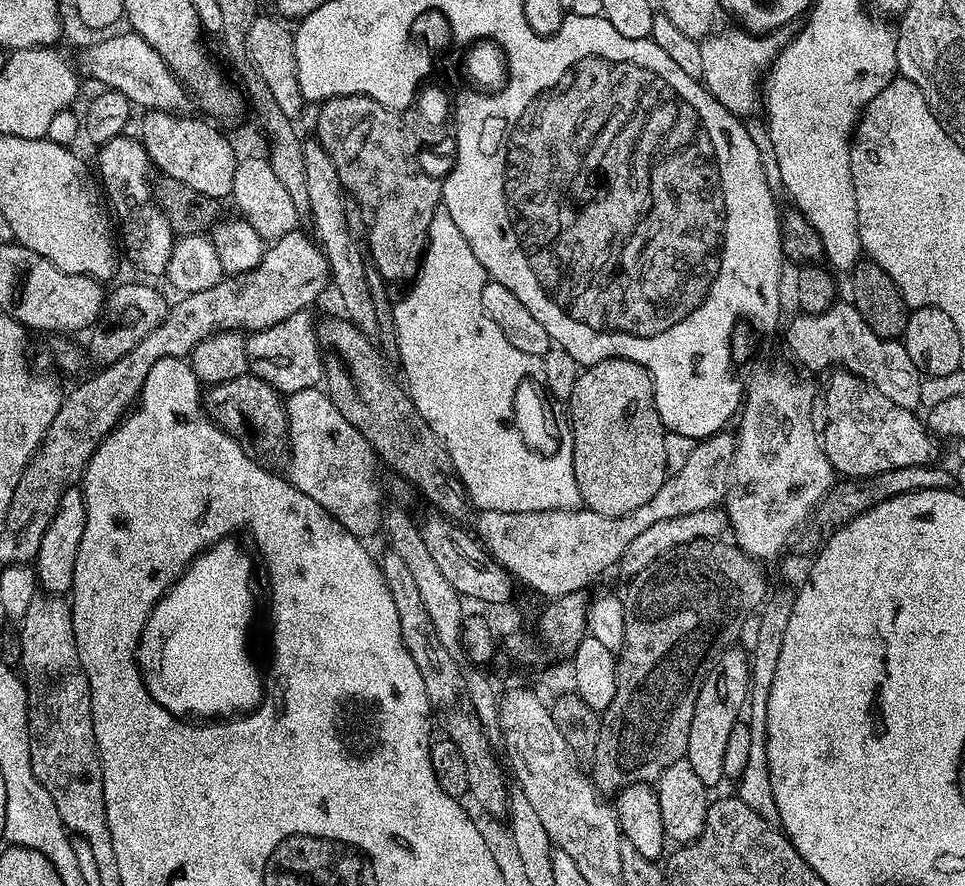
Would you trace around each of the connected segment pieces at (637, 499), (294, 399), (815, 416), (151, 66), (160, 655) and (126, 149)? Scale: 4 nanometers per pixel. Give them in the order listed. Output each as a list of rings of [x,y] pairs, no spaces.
[[[622,358],[589,364],[574,382],[574,390],[568,395],[566,407],[572,419],[570,443],[574,478],[578,482],[583,507],[603,516],[621,516],[650,502],[670,473],[666,466],[666,429],[660,421],[654,402],[652,379],[646,369]]]
[[[319,387],[291,393],[287,397],[288,451],[286,478],[302,494],[314,498],[347,532],[368,538],[382,524],[380,488],[376,485],[378,457],[366,438],[334,406],[327,391]]]
[[[832,370],[827,376],[828,381],[821,386],[820,396],[818,392],[812,405],[812,424],[817,430],[820,445],[833,473],[844,478],[863,478],[882,474],[886,470],[898,470],[902,466],[932,464],[935,461],[936,448],[932,445],[933,437],[922,423],[921,417],[920,420],[916,417],[915,411],[894,406],[885,396],[876,395],[875,388],[850,372]]]
[[[125,30],[121,36],[112,36],[116,34],[108,34],[97,44],[92,44],[80,56],[80,64],[78,60],[78,72],[81,77],[89,76],[92,80],[97,80],[100,86],[105,89],[117,92],[118,94],[126,94],[128,101],[140,110],[151,110],[154,112],[174,112],[184,114],[189,111],[188,100],[190,104],[190,96],[183,84],[180,83],[171,70],[166,66],[166,62],[158,54],[158,50],[154,50],[154,46],[150,46],[150,42],[146,42],[146,38],[142,38],[134,31]]]
[[[221,538],[212,547],[205,548],[193,560],[191,566],[168,589],[168,593],[160,599],[159,604],[150,614],[150,618],[140,635],[140,644],[136,647],[136,662],[140,666],[141,673],[143,673],[144,685],[167,712],[172,712],[181,718],[222,718],[222,710],[226,708],[226,704],[224,704],[224,638],[226,638],[226,632],[236,632],[236,616],[254,616],[255,607],[252,602],[252,588],[250,586],[252,564],[247,554],[234,541],[235,539],[232,538]]]
[[[125,134],[99,145],[97,152],[100,153],[96,156],[94,172],[106,197],[107,207],[114,217],[123,255],[124,252],[128,255],[129,262],[138,271],[145,272],[148,276],[163,277],[168,271],[174,233],[166,214],[156,205],[156,200],[152,197],[153,181],[150,176],[148,180],[150,161],[144,145],[139,139],[132,137],[131,140],[130,137],[131,135]]]

